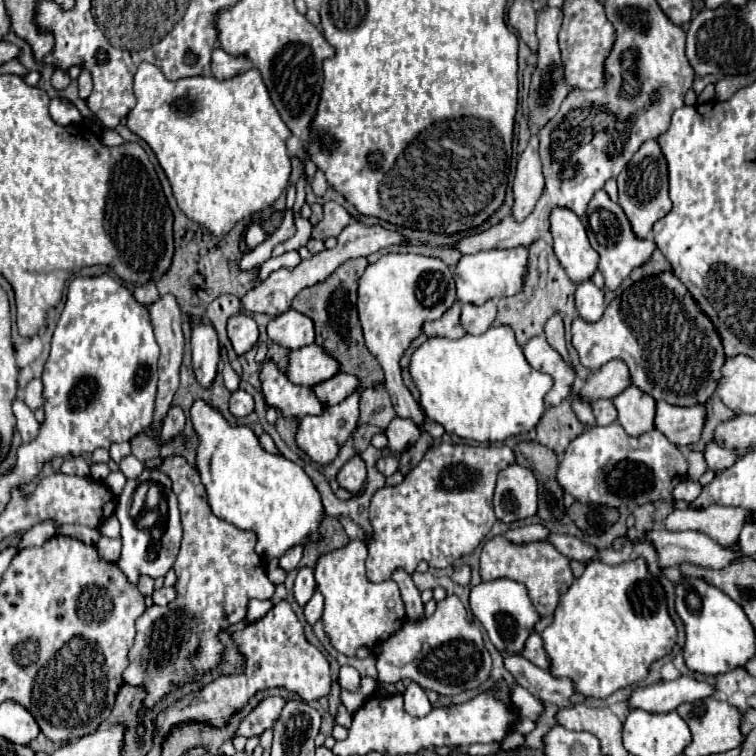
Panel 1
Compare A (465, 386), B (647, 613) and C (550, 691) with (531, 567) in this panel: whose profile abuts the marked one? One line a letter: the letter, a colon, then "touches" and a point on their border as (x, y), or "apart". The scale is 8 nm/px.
A: apart
B: touches (562, 594)
C: apart

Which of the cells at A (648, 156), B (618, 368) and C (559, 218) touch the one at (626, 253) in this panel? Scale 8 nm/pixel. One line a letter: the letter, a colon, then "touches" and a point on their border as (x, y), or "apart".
A: touches (630, 223)
B: apart
C: touches (590, 243)

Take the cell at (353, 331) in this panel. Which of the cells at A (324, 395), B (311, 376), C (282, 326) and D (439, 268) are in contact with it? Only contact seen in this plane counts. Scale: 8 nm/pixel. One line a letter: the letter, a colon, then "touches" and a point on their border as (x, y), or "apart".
A: touches (352, 374)
B: touches (328, 354)
C: touches (308, 318)
D: touches (379, 363)

